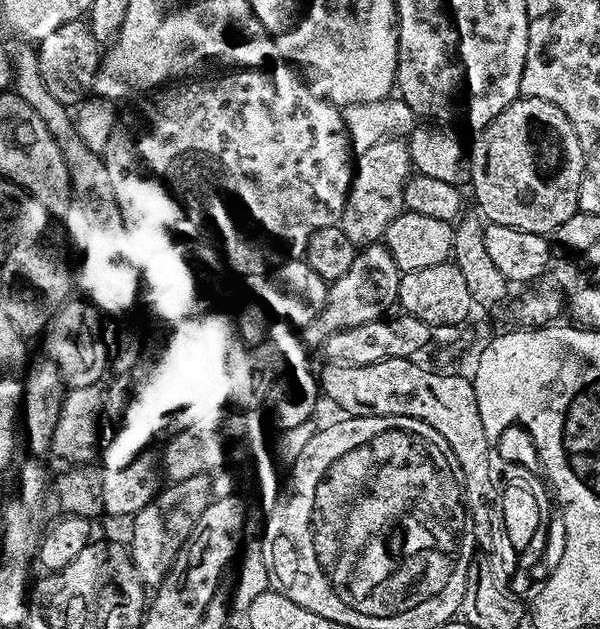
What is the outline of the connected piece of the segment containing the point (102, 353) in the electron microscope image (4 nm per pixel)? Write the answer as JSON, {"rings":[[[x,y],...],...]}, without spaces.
{"rings":[[[69,300],[63,304],[50,324],[47,352],[58,363],[62,379],[68,389],[100,385],[104,372],[110,369],[110,345],[104,342],[104,333],[100,330],[102,314],[100,310],[88,304],[87,300]]]}

